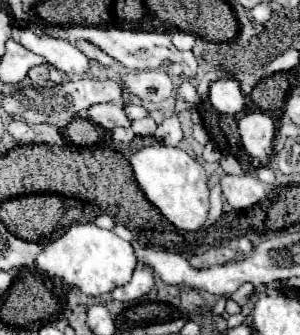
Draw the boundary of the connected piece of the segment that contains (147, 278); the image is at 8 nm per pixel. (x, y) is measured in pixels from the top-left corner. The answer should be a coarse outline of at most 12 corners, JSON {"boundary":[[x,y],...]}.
{"boundary":[[138,267],[132,281],[116,287],[116,301],[134,303],[154,287],[150,267]]}

